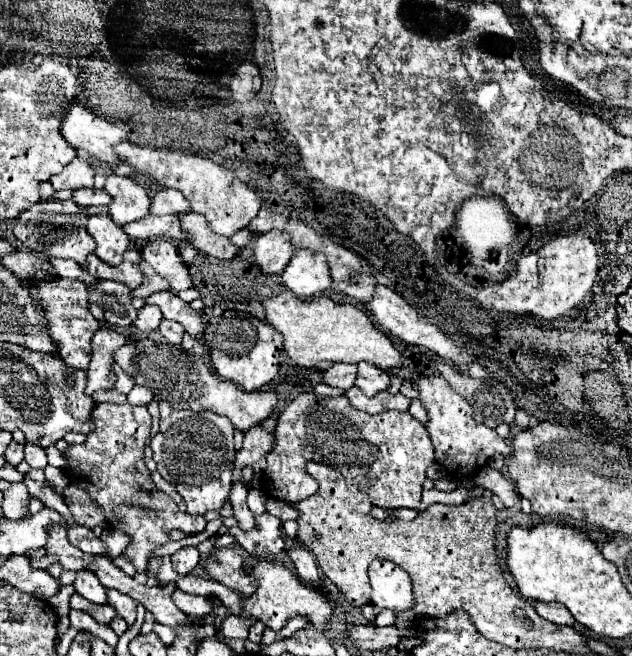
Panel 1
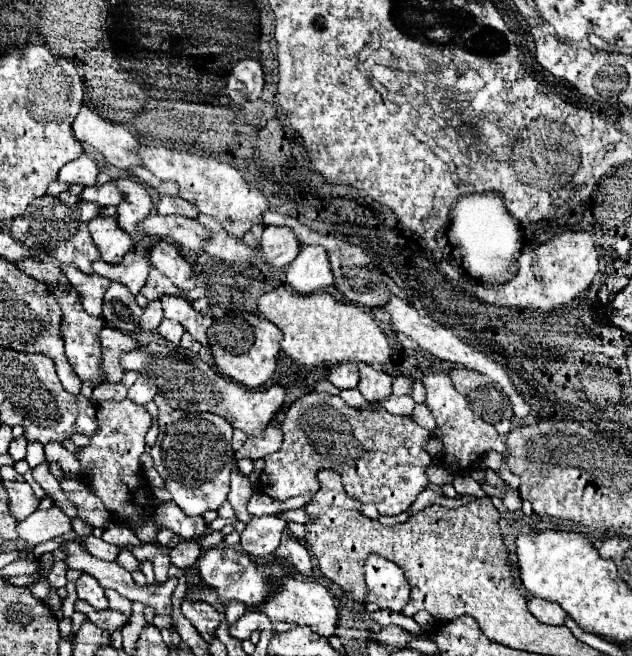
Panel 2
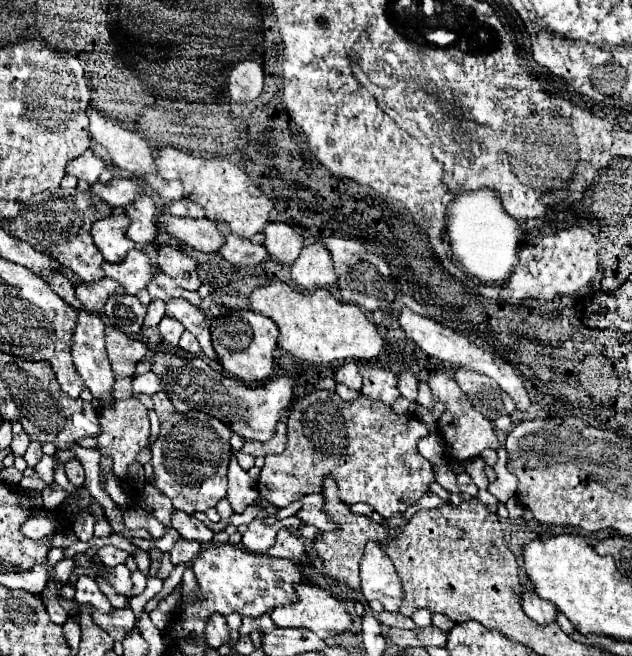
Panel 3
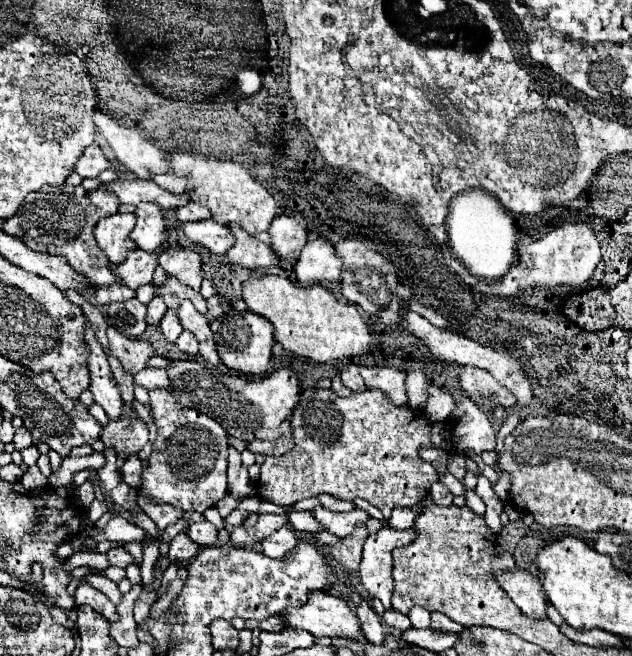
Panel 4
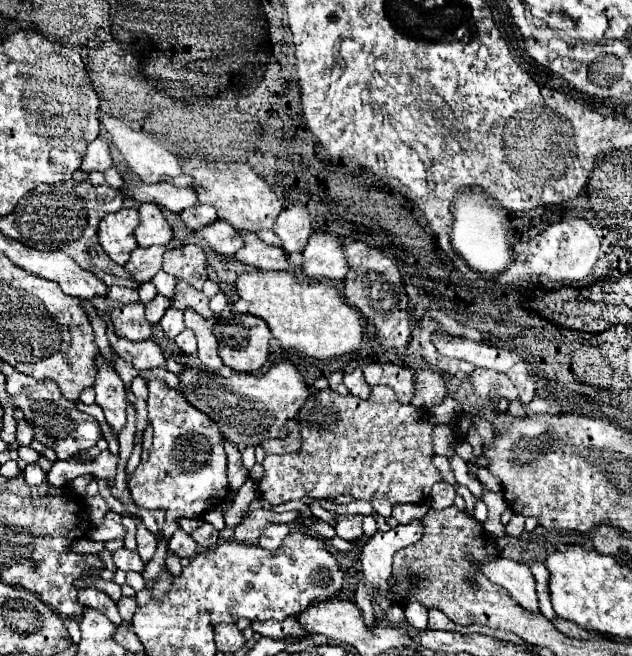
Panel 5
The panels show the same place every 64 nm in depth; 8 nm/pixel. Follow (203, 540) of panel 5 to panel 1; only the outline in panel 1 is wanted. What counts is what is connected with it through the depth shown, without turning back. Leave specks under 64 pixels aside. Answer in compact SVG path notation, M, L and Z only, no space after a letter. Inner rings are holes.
M128 402L96 404L92 422L96 424L96 430L88 434L86 444L70 446L66 450L70 464L66 470L68 478L102 506L110 528L130 534L132 542L126 548L126 556L138 572L146 572L152 552L168 542L170 530L198 534L204 530L206 520L204 516L190 516L182 512L170 496L154 486L150 470L144 466L144 446L150 436L150 414L146 406L132 406Z

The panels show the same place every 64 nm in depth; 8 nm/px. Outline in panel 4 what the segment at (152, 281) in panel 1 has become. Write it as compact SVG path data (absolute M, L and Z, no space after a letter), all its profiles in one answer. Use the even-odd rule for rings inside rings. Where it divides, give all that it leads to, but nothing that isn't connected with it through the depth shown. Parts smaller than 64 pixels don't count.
M168 278L166 286L156 288L156 294L158 294L158 296L166 302L166 306L172 308L172 310L176 310L182 300L190 300L190 302L196 306L198 312L206 314L206 300L202 298L202 294L196 292L196 290L192 290L192 288L186 288L186 286L180 284L176 278Z

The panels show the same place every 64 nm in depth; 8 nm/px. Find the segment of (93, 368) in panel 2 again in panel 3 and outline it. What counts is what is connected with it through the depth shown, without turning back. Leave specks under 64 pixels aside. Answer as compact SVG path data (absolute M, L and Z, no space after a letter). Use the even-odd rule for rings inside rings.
M78 310L72 356L74 356L76 370L84 378L86 388L92 392L92 396L102 406L116 402L116 398L112 394L114 372L112 372L108 356L106 356L104 320L100 316Z

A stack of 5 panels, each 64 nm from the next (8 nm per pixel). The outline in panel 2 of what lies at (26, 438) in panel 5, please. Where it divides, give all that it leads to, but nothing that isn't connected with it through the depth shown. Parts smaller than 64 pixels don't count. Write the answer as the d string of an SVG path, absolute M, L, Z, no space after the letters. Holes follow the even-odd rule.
M20 436L20 438L14 438L12 442L10 442L10 450L8 450L8 454L14 458L14 462L18 462L18 460L24 460L24 456L26 456L26 438L24 436Z

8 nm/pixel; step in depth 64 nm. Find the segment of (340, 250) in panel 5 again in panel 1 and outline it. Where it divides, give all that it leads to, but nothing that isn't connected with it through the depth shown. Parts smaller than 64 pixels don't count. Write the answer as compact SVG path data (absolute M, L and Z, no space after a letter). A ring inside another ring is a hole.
M296 250L282 274L282 282L298 298L312 298L316 294L324 294L332 284L326 256L322 252Z

